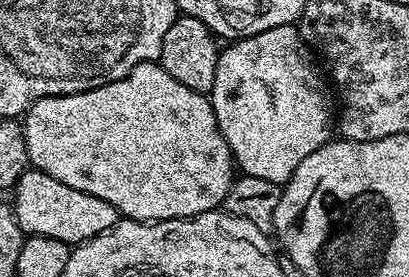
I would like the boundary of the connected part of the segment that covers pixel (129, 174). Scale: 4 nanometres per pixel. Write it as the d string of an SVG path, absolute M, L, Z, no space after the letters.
M159 61L138 64L126 76L122 76L122 80L114 80L110 84L87 90L81 94L59 94L53 98L38 100L23 115L22 125L31 169L46 172L46 176L54 176L54 180L62 180L62 184L70 184L70 188L78 188L78 192L86 192L90 196L98 196L102 200L106 200L106 204L110 204L125 219L134 222L197 218L200 214L223 207L226 192L230 192L234 181L232 149L226 144L226 140L218 128L211 97L208 94L194 92L194 88L186 88L186 84L178 84L178 80L174 80L174 76L170 76L170 72L166 72Z

